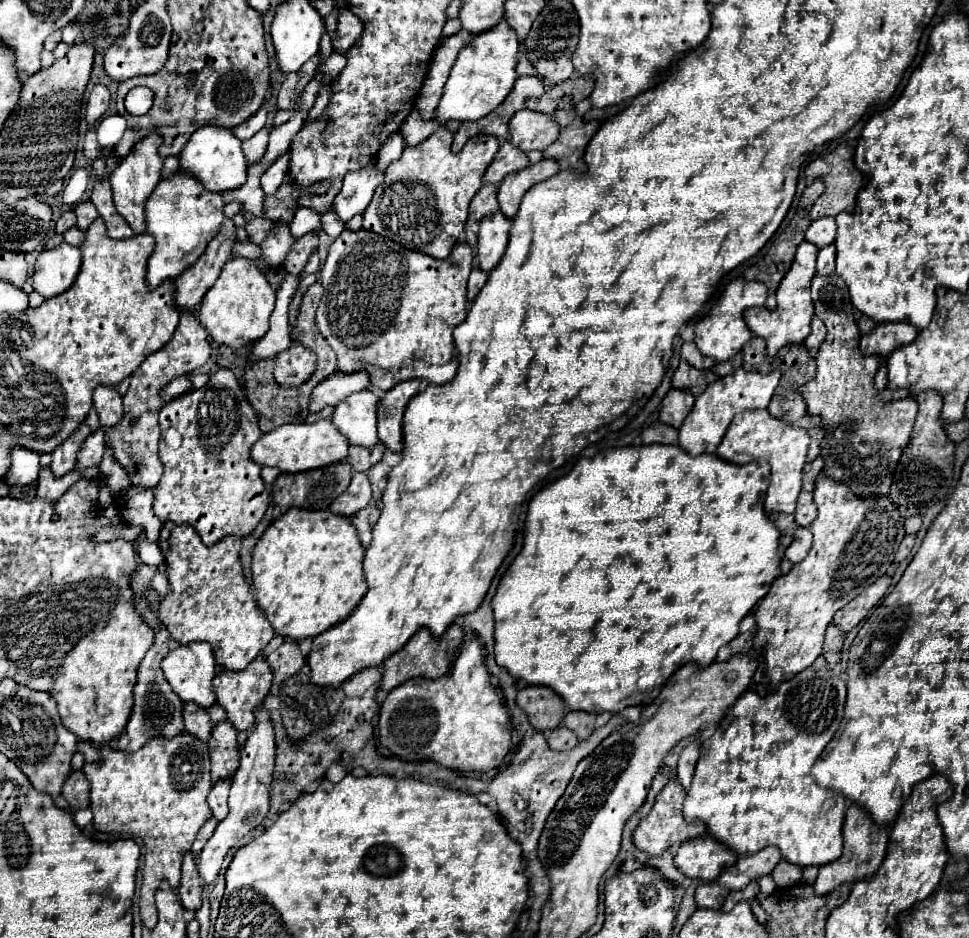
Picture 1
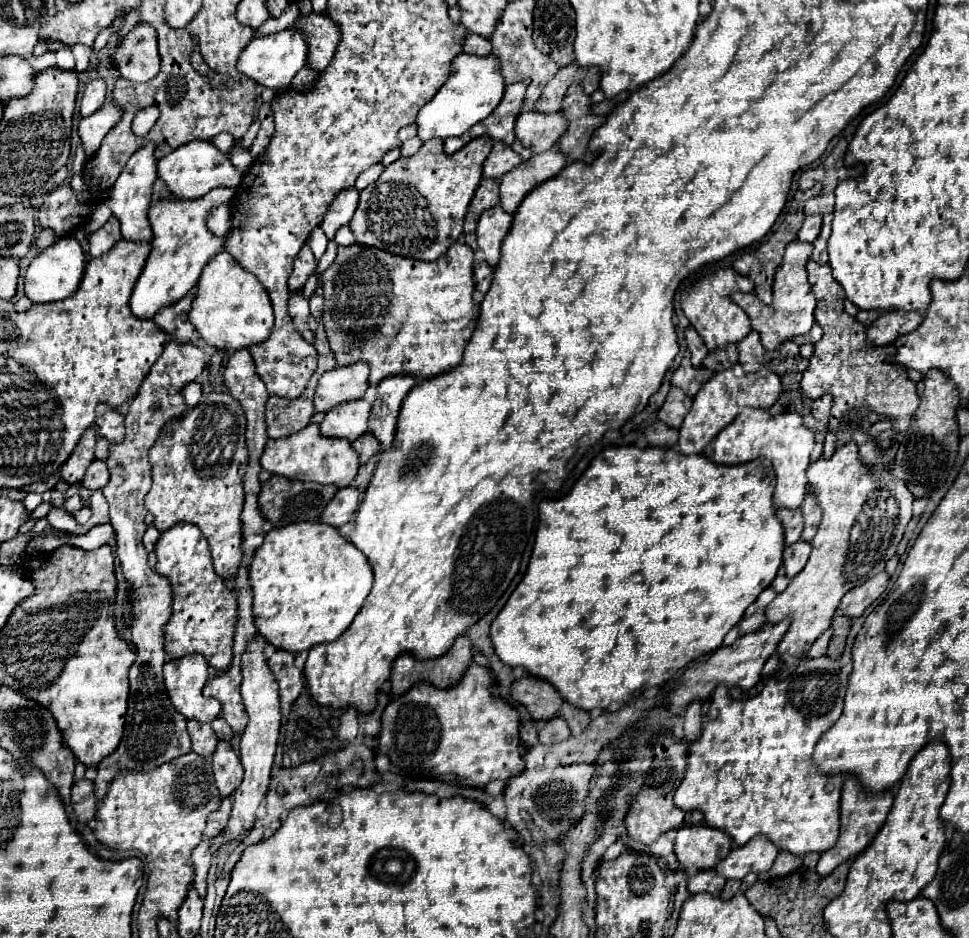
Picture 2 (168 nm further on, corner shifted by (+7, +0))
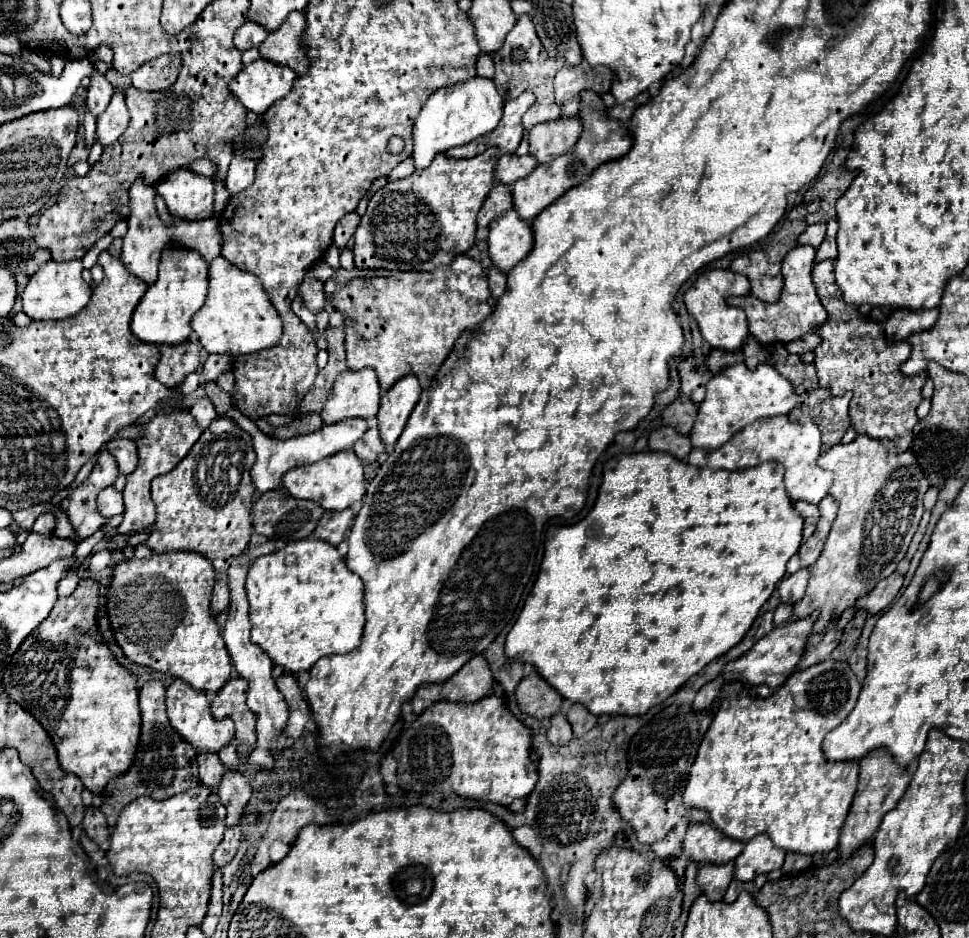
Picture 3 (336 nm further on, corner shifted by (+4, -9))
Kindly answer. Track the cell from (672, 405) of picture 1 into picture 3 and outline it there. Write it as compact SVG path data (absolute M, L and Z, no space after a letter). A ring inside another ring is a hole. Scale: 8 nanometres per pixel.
M679 395L665 411L663 411L663 423L675 427L679 433L689 433L697 417L697 405L689 401L685 395Z

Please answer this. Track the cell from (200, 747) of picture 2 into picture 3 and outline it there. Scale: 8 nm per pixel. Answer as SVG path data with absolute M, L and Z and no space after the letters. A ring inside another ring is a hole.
M199 753L197 763L199 763L201 781L215 789L219 785L219 781L221 781L221 775L225 773L225 767L221 765L219 755L217 753Z

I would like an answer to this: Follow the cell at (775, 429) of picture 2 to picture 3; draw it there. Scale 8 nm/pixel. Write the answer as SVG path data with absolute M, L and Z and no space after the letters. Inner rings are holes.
M777 415L773 419L761 419L753 421L745 429L741 429L729 443L723 447L717 447L713 451L697 451L693 449L689 453L689 463L695 467L709 467L709 469L726 469L734 471L755 467L763 461L777 461L785 467L785 489L791 501L807 501L817 505L829 491L831 487L831 473L825 473L817 465L819 457L819 447L821 447L821 433L819 427L809 421L809 423L793 423L787 419L787 415Z

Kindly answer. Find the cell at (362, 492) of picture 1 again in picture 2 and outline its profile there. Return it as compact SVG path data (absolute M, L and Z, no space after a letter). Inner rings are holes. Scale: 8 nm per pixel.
M352 486L340 488L336 492L336 496L330 500L330 504L324 508L320 520L334 526L334 528L340 528L342 524L352 520L352 514L356 512L356 508L358 508L356 488L352 488Z

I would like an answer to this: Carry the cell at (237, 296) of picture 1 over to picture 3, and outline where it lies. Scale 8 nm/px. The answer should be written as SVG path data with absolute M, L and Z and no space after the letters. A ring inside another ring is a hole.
M217 257L209 265L209 293L205 299L205 305L193 315L191 327L197 333L201 345L207 349L207 353L229 353L233 357L257 353L261 349L275 347L281 339L281 317L271 305L267 293L263 291L259 279L251 275L249 271L241 271L235 265L231 265L227 259Z

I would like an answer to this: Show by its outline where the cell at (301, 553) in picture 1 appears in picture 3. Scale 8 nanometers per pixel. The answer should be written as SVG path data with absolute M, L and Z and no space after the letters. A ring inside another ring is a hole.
M317 537L287 543L283 549L261 555L247 571L247 599L251 619L251 641L257 643L273 663L289 673L309 671L317 659L333 653L347 653L359 645L365 625L365 587L349 567L337 547Z

